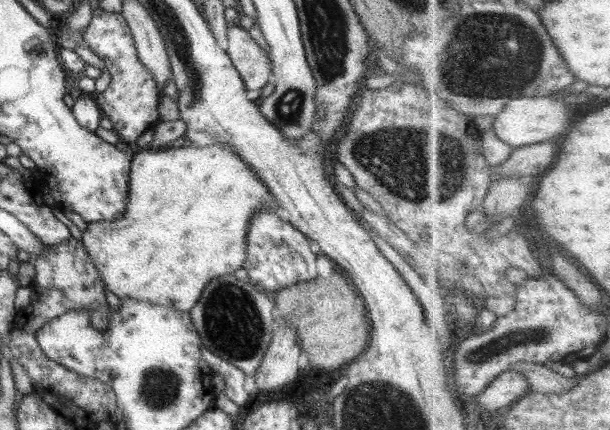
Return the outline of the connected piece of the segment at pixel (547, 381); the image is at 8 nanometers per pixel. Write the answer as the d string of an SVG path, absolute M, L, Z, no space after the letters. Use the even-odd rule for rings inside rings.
M519 361L515 365L511 365L509 370L519 370L523 374L527 374L529 383L534 391L541 393L565 393L571 387L579 385L580 377L569 378L563 373L557 373L541 363L533 363L531 361Z

